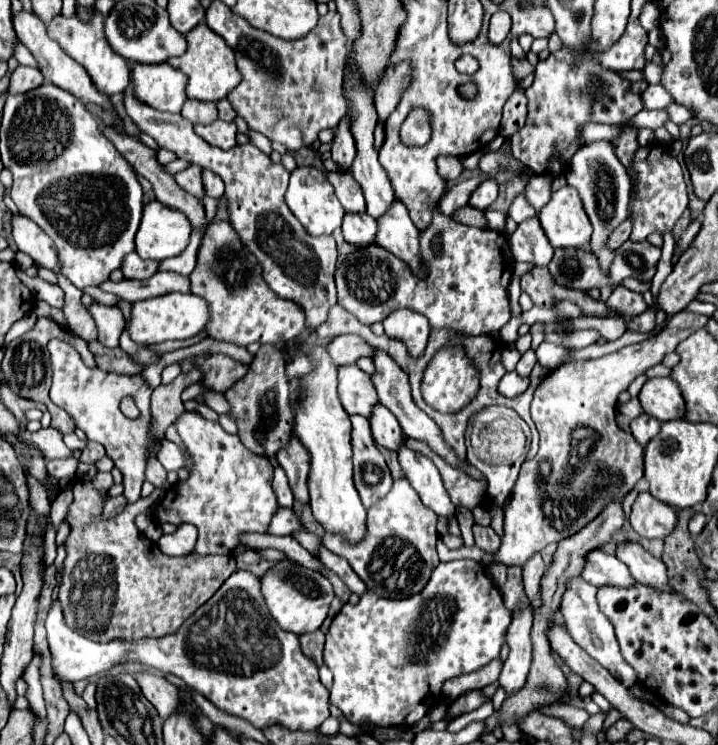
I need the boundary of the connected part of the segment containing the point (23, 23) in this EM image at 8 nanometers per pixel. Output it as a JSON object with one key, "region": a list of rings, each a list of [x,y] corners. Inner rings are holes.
{"region":[[[19,11],[19,13],[15,13],[15,17],[13,17],[13,27],[15,27],[15,33],[17,33],[19,41],[21,41],[21,43],[33,53],[33,57],[37,59],[39,69],[41,69],[45,81],[51,81],[53,85],[75,93],[83,103],[97,103],[97,105],[101,105],[101,107],[113,109],[111,103],[109,103],[109,99],[107,99],[105,95],[99,95],[99,91],[95,91],[95,85],[91,83],[91,77],[87,75],[87,71],[85,71],[75,59],[71,59],[67,53],[63,53],[63,49],[59,47],[59,43],[47,35],[47,25],[45,25],[35,13],[31,13],[31,11]]]}

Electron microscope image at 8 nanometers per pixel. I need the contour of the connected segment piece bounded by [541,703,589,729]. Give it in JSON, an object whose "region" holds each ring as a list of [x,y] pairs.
{"region":[[[549,705],[549,707],[543,707],[541,713],[547,713],[547,715],[553,715],[557,719],[563,719],[567,725],[571,725],[573,729],[581,729],[585,725],[585,721],[589,719],[589,713],[585,709],[579,709],[579,707],[571,707],[571,705]]]}

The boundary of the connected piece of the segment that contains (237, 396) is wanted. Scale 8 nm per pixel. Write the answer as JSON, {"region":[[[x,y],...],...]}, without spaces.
{"region":[[[261,345],[251,363],[251,371],[225,393],[231,403],[231,415],[237,417],[239,437],[243,445],[259,455],[275,457],[275,453],[287,445],[293,429],[293,411],[289,405],[289,381],[285,377],[283,353],[277,345]]]}

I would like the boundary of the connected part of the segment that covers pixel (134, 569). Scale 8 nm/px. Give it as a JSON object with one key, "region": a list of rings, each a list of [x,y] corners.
{"region":[[[79,481],[75,485],[75,501],[69,505],[67,515],[63,521],[69,523],[71,531],[65,539],[67,559],[63,569],[63,583],[59,587],[59,603],[63,609],[65,623],[81,633],[83,637],[97,641],[97,643],[109,643],[115,639],[121,641],[135,641],[145,637],[163,637],[175,633],[183,621],[195,613],[207,599],[213,597],[213,593],[223,585],[223,581],[237,569],[233,557],[225,555],[213,555],[213,557],[169,557],[163,555],[157,547],[157,543],[149,541],[139,529],[135,527],[135,515],[151,511],[155,507],[157,499],[163,495],[161,489],[155,489],[151,497],[139,499],[125,507],[119,515],[113,515],[109,519],[103,517],[103,493],[97,491],[89,481]]]}

